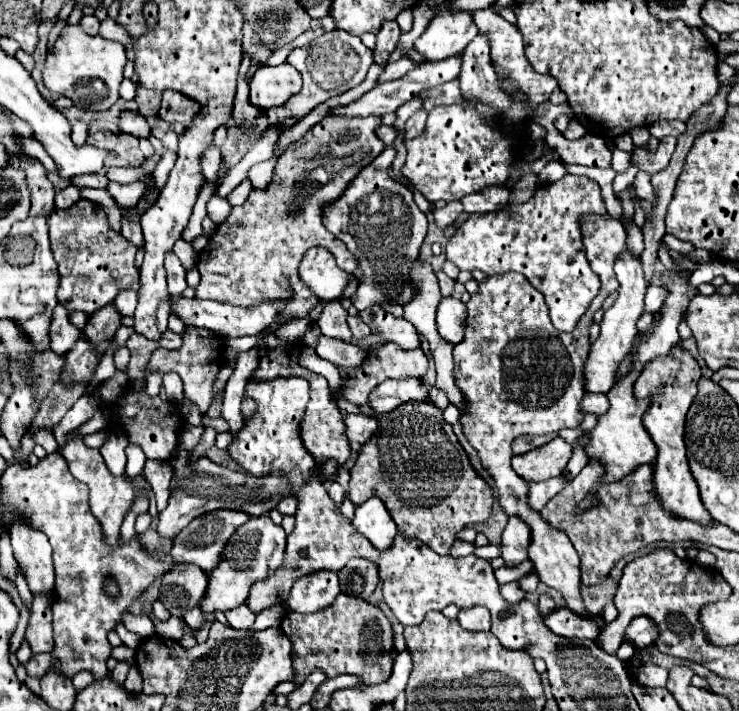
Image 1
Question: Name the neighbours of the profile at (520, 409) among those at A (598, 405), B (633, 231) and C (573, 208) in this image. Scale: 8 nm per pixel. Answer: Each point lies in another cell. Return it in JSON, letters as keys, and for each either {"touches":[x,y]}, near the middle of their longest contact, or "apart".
{"A":{"touches":[579,404]},"B":{"touches":[625,233]},"C":{"touches":[541,291]}}

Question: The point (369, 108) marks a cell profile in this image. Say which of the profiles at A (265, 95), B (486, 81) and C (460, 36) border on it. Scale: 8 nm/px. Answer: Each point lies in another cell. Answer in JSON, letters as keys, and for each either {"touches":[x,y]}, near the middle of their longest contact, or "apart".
{"A":"apart","B":{"touches":[460,66]},"C":{"touches":[445,58]}}

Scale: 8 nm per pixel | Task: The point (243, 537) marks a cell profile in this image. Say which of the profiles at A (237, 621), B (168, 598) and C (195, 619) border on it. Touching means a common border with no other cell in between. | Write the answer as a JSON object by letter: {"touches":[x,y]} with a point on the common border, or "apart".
{"A":{"touches":[236,607]},"B":{"touches":[205,589]},"C":{"touches":[204,611]}}

